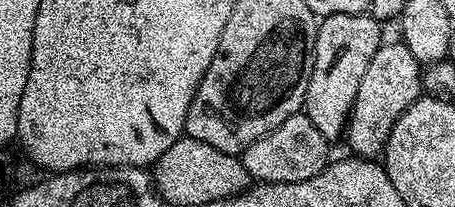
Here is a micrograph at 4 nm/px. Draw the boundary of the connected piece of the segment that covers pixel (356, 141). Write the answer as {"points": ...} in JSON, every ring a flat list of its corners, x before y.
{"points":[[402,42,396,44,381,43,380,48,370,58,370,67,362,74,362,83,358,86,358,98,354,98,352,112,348,115,346,141,353,148,355,155,360,158,376,158,384,151,384,143,390,138,390,130,394,130,394,122,402,118,402,114,422,95,422,66,406,50]]}

